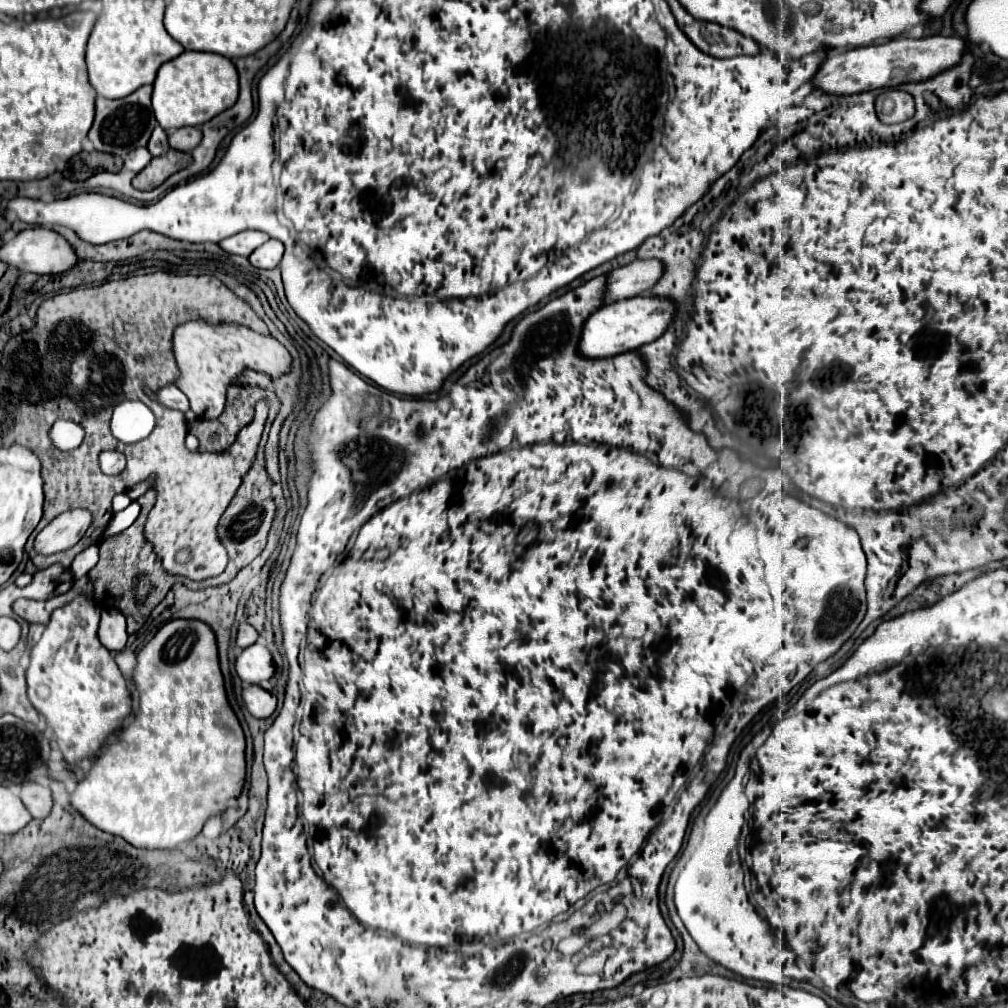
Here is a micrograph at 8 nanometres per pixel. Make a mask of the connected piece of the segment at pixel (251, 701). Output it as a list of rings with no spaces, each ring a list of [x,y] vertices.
[[[245,686],[243,702],[255,718],[269,718],[277,708],[277,698],[261,686]]]

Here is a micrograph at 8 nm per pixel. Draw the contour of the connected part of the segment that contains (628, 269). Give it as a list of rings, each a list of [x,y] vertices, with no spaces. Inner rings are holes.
[[[633,260],[631,264],[609,272],[607,302],[649,294],[649,286],[661,278],[661,262]]]

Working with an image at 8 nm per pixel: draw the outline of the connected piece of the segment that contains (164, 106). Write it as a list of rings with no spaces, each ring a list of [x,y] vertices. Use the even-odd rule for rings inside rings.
[[[183,52],[165,62],[153,84],[153,112],[161,128],[177,130],[183,126],[201,126],[231,108],[237,102],[239,76],[237,68],[225,56],[209,52]]]

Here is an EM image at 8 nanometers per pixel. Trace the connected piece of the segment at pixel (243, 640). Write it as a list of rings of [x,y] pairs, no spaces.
[[[243,622],[243,624],[239,626],[239,632],[237,632],[237,646],[247,648],[247,646],[255,644],[257,638],[259,638],[259,634],[257,634],[257,630],[255,630],[251,624]]]

